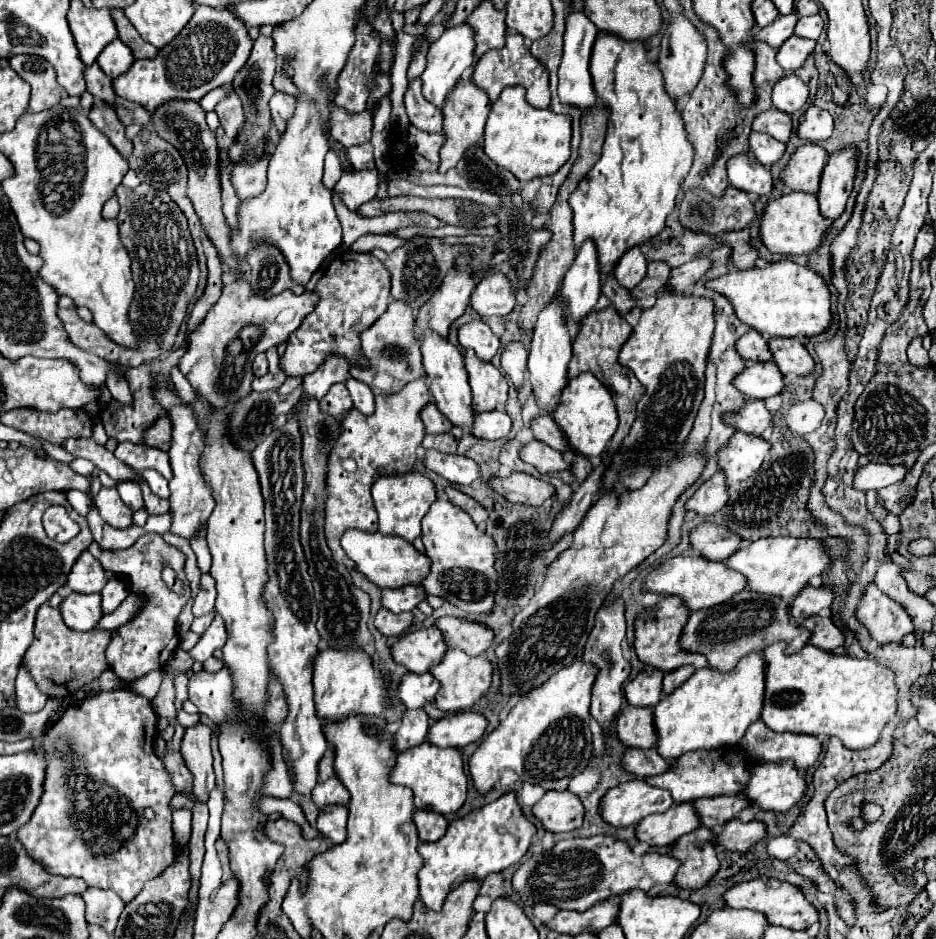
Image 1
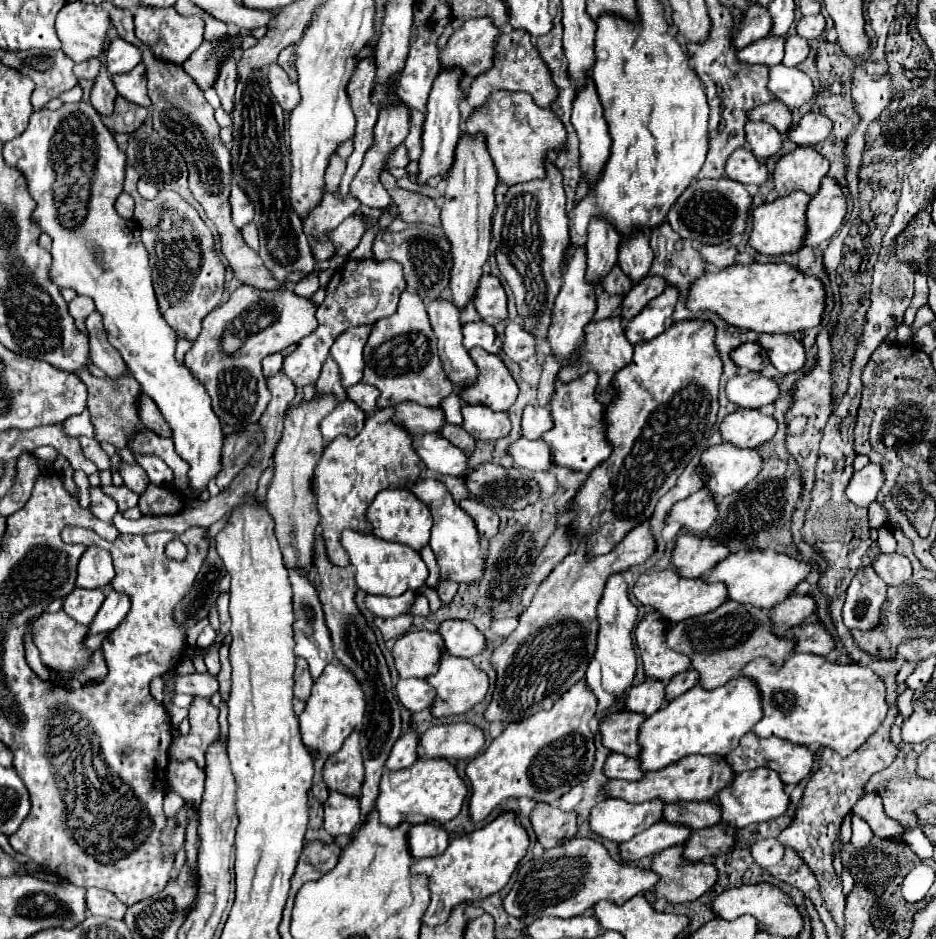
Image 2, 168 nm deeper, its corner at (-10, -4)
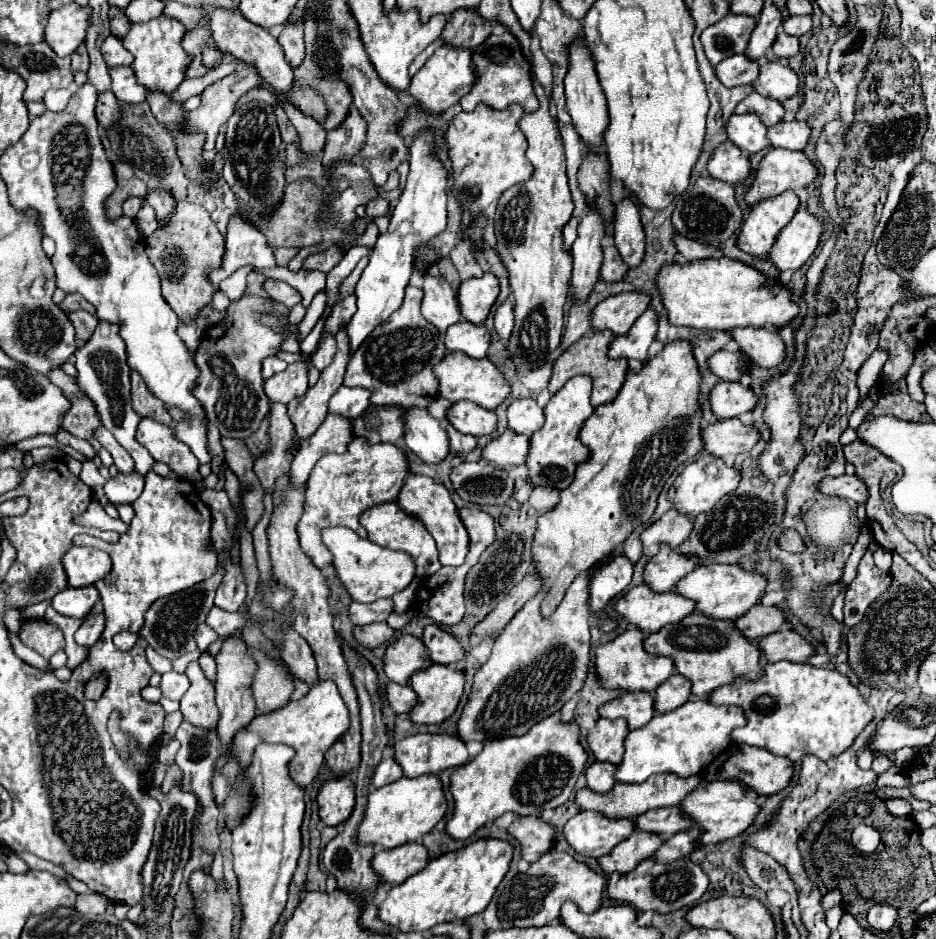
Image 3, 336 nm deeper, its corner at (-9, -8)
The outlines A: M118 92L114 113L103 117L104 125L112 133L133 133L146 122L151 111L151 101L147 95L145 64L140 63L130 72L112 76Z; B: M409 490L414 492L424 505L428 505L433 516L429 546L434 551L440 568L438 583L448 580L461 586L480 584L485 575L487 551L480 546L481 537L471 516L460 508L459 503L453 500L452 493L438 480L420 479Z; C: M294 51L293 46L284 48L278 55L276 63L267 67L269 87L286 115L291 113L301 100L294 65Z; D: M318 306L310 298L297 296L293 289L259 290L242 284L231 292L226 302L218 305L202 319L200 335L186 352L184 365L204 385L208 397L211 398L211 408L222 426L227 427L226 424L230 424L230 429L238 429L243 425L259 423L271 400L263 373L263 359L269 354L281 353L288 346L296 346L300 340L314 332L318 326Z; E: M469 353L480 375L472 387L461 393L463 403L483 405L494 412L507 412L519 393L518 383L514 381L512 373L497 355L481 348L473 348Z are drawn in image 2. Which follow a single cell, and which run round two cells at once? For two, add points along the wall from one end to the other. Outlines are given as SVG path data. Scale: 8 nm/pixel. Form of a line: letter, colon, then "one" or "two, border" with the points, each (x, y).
A: two, border (118, 95), (122, 95), (129, 101), (150, 109)
B: one
C: two, border (276, 64), (287, 74), (296, 83)
D: one
E: one

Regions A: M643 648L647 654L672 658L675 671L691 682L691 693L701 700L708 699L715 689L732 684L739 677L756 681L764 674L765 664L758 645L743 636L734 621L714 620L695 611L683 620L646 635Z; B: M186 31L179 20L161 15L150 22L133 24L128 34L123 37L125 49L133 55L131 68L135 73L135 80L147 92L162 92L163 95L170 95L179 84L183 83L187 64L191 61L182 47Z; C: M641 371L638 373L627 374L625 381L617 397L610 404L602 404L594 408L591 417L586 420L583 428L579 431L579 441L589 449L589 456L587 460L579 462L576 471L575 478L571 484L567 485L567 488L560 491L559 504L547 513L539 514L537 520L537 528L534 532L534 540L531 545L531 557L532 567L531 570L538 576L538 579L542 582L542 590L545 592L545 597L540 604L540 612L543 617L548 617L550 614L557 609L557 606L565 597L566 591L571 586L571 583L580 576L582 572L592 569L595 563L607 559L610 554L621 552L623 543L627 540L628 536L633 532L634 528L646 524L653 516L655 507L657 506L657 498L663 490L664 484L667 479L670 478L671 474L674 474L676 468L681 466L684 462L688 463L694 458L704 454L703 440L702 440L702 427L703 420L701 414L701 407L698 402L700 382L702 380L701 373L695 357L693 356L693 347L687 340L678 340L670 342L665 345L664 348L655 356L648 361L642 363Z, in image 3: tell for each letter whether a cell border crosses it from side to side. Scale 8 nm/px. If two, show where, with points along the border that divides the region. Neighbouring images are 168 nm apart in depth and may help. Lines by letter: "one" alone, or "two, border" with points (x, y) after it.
A: one
B: one
C: one

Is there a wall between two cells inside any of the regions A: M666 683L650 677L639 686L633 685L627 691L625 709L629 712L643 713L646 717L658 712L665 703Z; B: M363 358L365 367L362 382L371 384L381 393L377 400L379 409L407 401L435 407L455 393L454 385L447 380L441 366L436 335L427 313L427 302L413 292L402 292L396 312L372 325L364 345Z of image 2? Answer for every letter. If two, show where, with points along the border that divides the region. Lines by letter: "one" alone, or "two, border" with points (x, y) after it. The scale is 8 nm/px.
A: one
B: one

